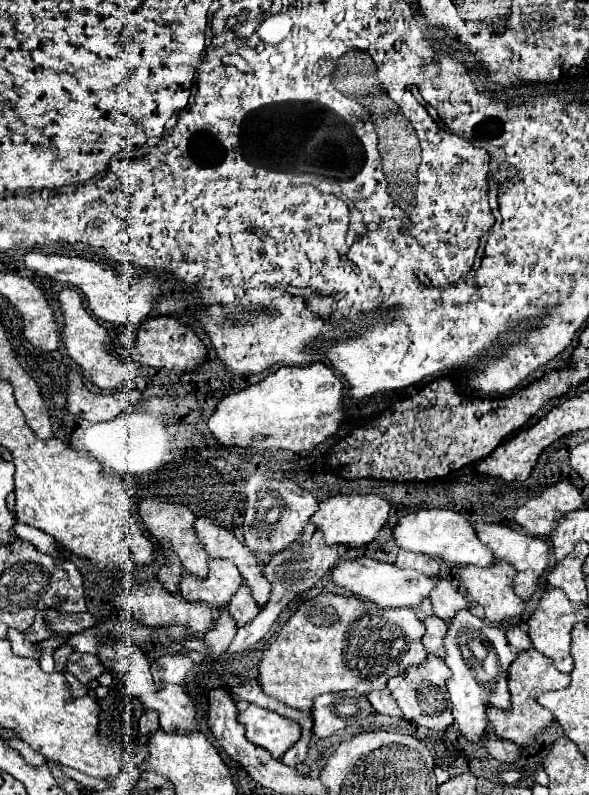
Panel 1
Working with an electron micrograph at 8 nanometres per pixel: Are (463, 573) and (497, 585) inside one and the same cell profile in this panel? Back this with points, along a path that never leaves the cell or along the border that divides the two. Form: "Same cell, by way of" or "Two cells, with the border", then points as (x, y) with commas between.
Same cell, by way of (488, 576)

